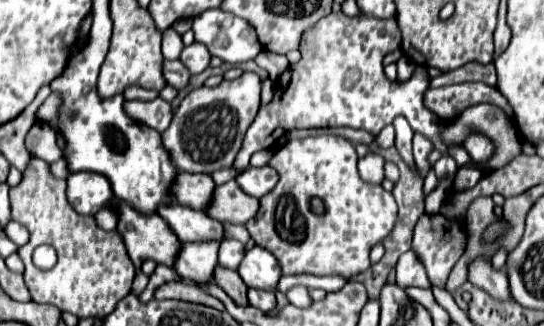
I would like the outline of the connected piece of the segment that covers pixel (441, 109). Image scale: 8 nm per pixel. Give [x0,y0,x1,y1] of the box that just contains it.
[424,83,514,121]

